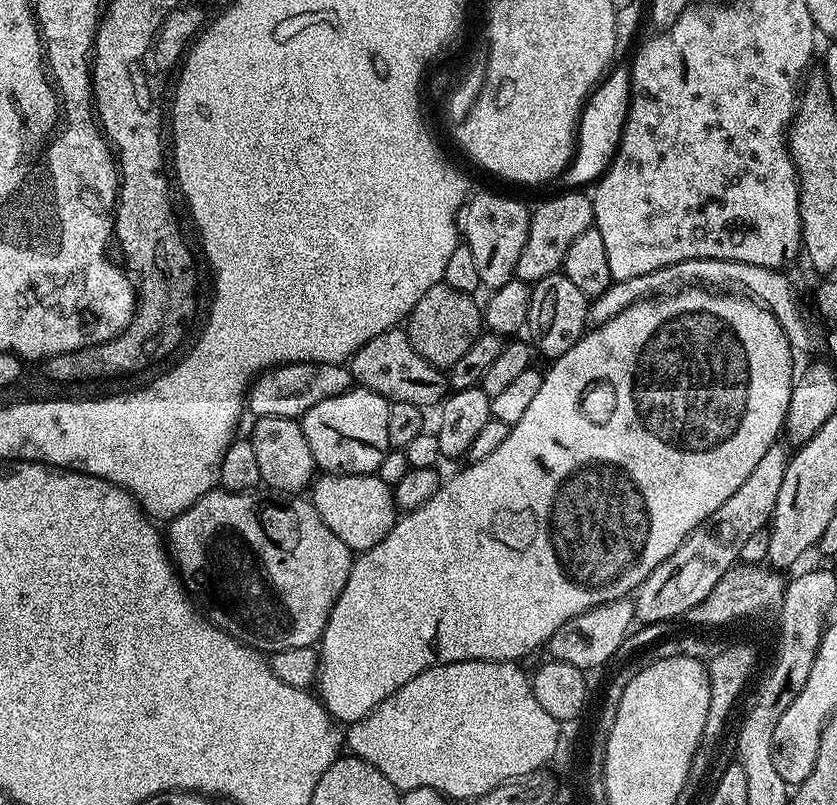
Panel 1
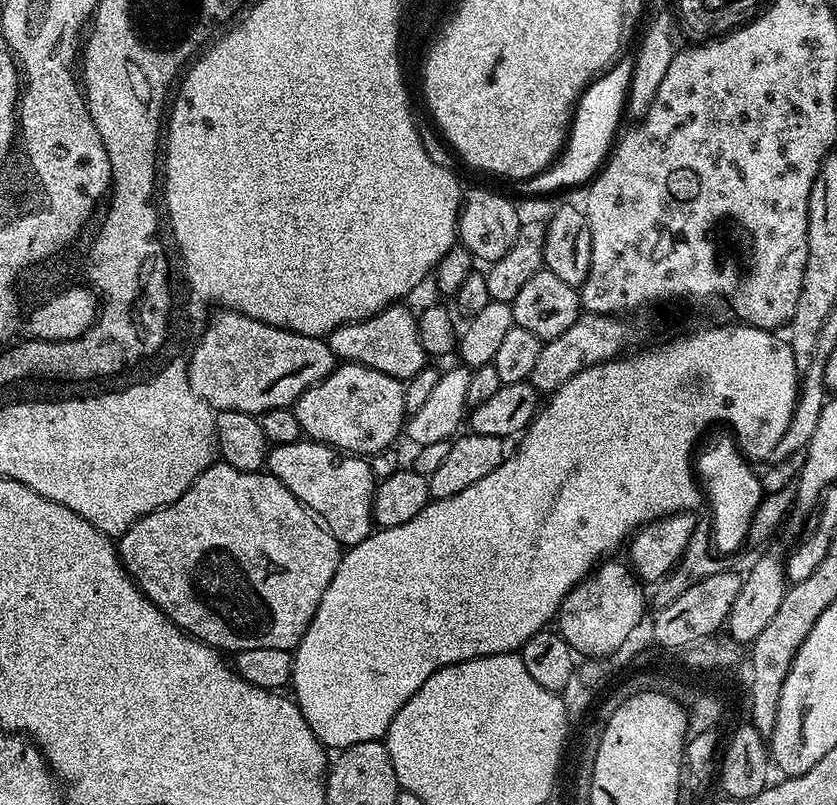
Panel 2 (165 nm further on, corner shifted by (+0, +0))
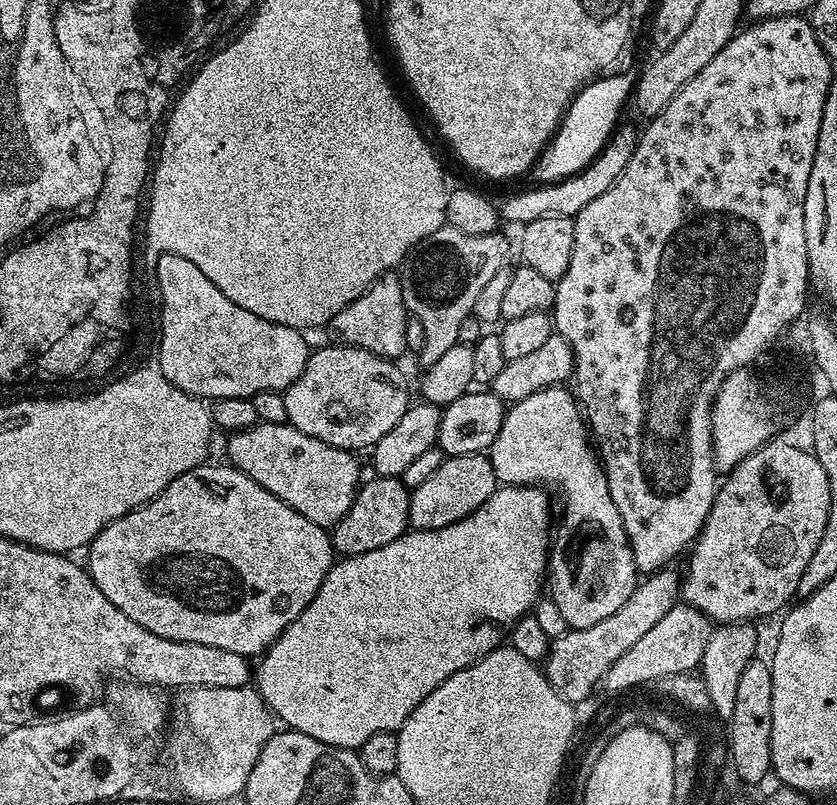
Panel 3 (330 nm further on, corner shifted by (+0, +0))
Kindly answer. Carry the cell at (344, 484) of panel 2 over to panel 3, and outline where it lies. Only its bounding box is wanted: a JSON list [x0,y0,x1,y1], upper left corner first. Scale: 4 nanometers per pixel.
[227,422,362,529]

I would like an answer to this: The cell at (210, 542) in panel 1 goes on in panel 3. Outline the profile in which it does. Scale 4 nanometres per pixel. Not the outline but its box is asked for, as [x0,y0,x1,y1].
[86,462,334,658]

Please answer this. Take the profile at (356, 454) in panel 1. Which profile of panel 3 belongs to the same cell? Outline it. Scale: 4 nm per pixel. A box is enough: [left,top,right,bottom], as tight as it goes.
[282,346,410,449]

